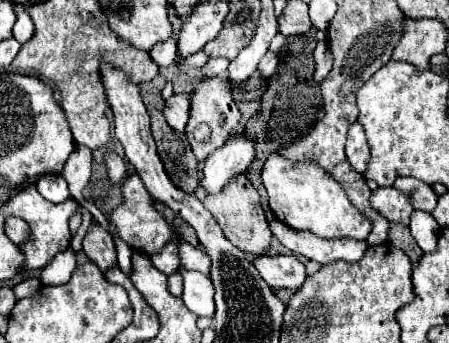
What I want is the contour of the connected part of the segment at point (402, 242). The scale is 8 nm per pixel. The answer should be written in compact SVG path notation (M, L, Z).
M391 223L391 225L389 225L389 241L391 241L395 247L399 247L401 251L405 251L413 265L415 265L415 263L421 259L421 255L423 255L421 247L415 243L415 239L413 239L413 235L411 235L411 231L409 231L407 225Z

